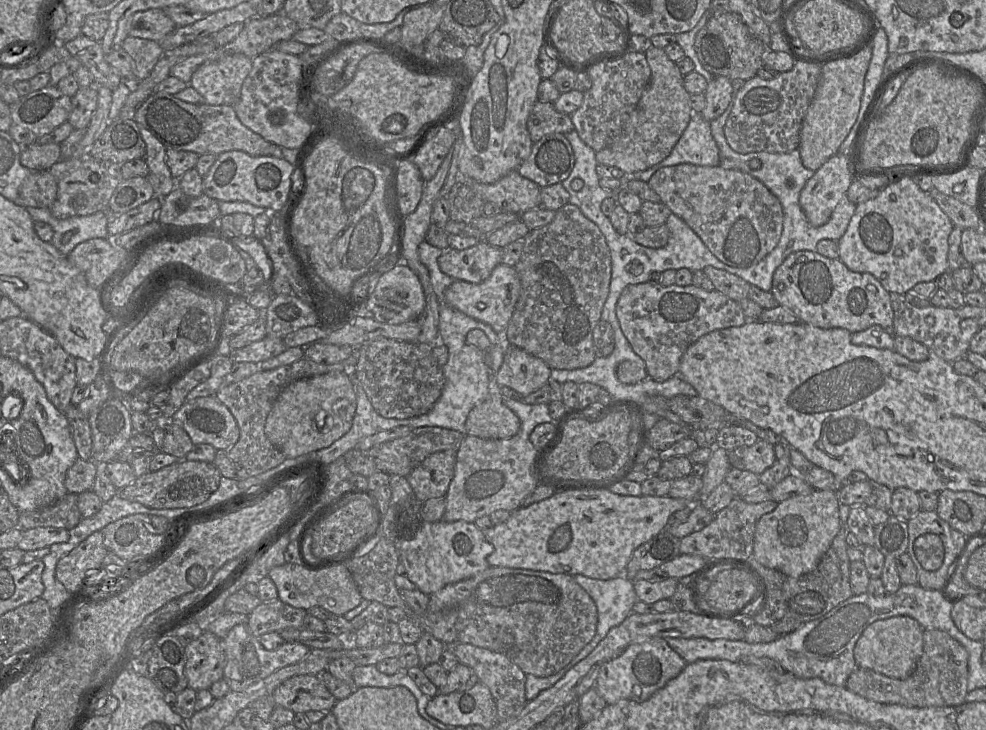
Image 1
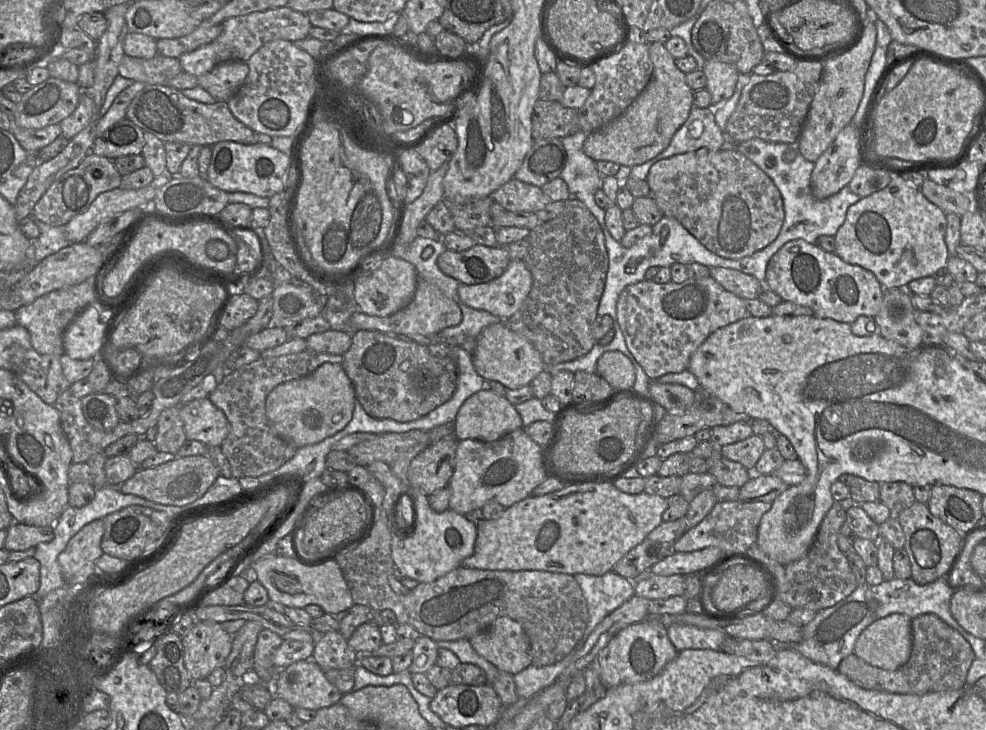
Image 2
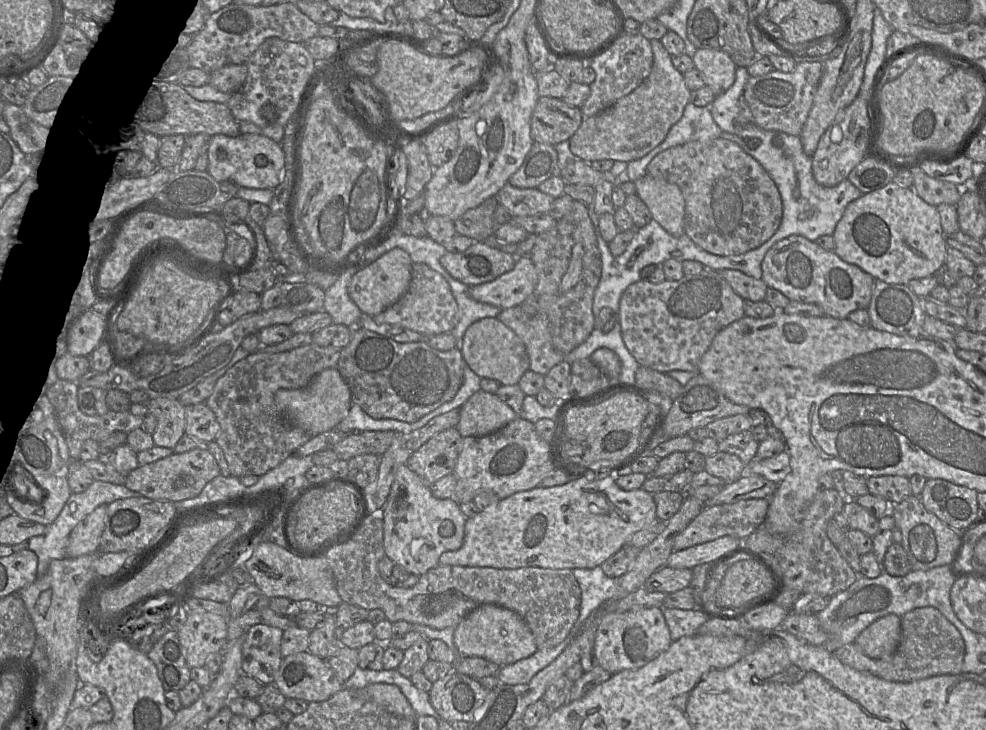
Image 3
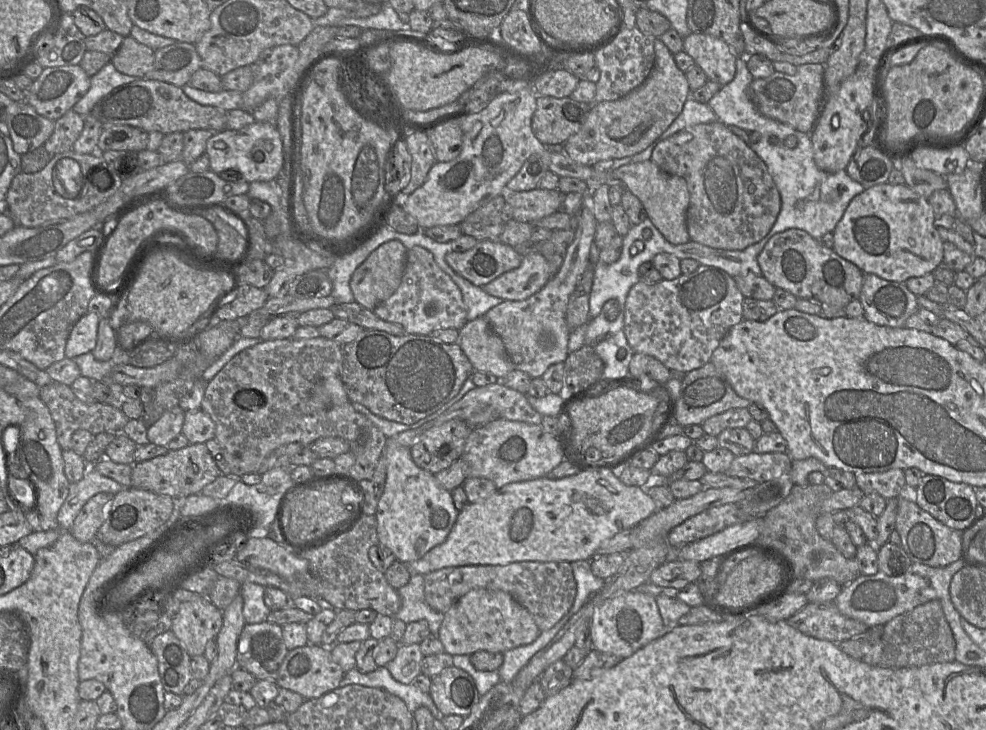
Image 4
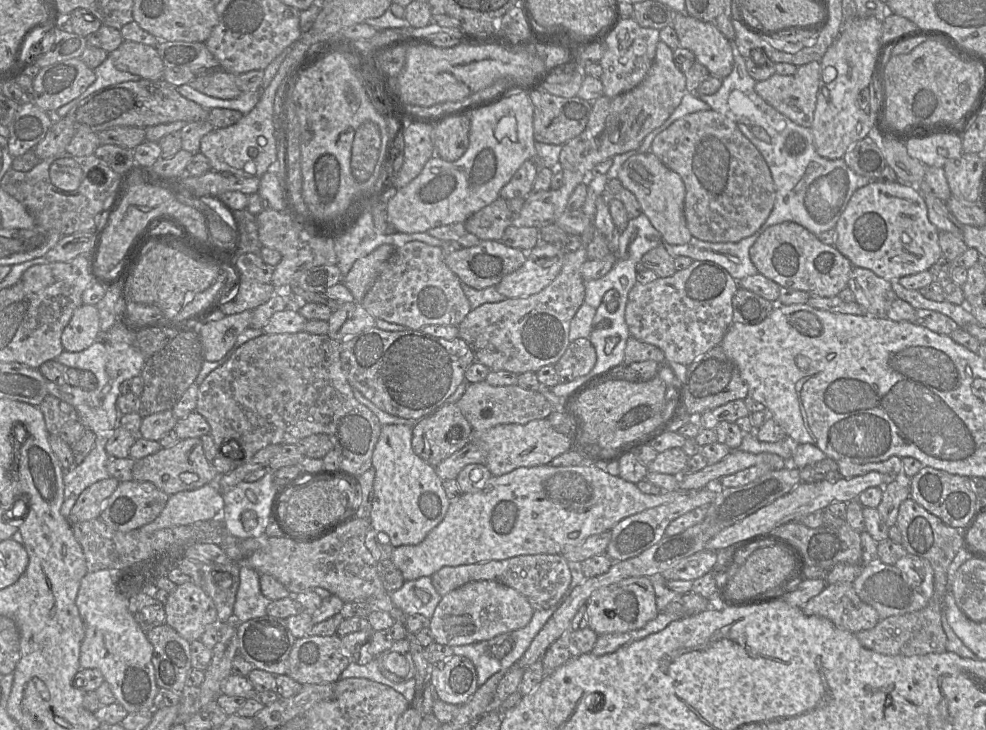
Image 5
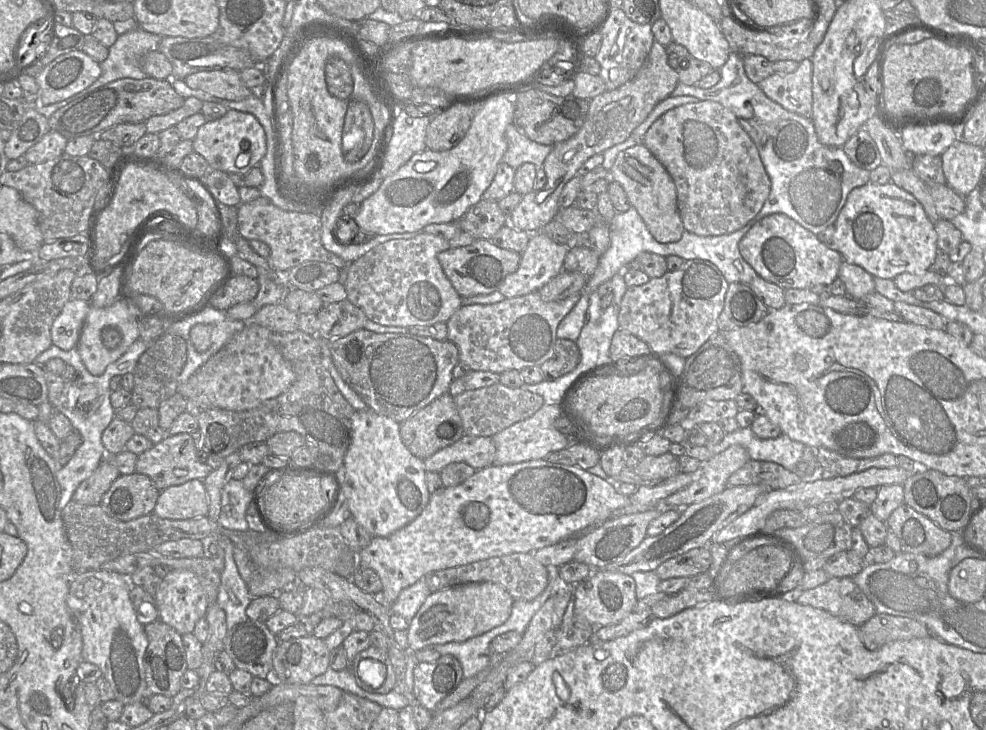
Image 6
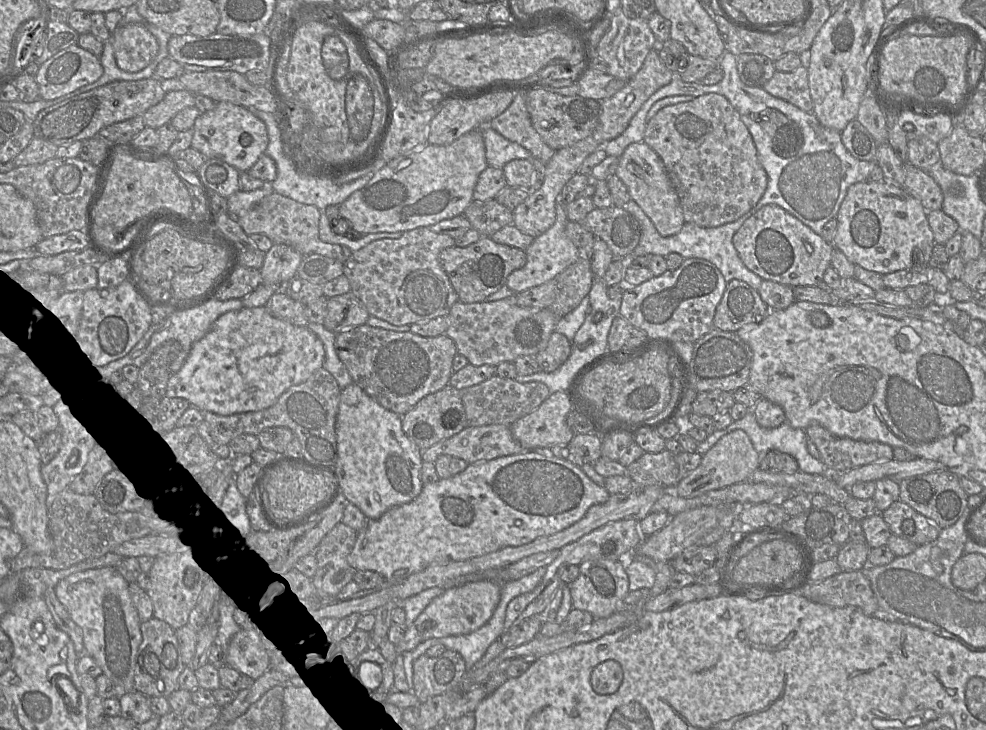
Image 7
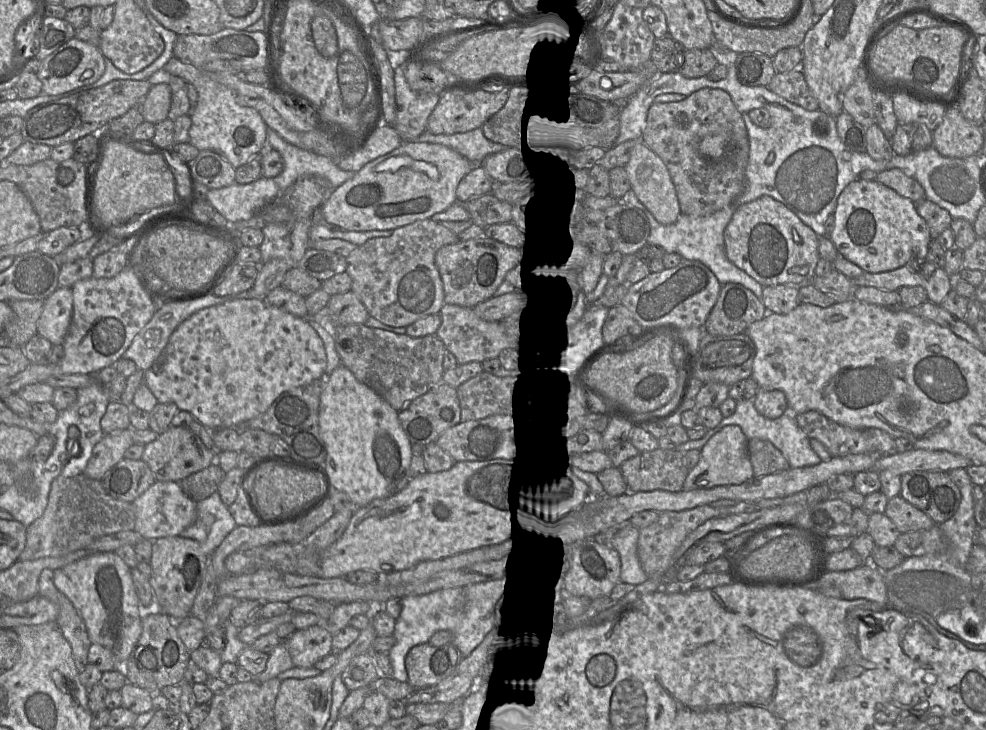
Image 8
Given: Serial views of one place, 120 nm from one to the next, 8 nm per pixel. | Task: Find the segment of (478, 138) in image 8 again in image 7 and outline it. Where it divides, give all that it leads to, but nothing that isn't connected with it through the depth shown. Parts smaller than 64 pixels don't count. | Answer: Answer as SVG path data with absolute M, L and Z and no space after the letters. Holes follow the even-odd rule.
M489 125L477 128L480 128L483 136L489 166L502 168L507 162L514 159L527 159L537 163L526 148L506 139Z

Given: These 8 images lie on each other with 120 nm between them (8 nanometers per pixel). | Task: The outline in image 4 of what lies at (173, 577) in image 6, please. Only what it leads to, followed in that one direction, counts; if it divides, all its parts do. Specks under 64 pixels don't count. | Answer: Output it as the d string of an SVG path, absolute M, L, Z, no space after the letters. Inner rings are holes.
M206 596L197 600L181 602L178 613L172 618L171 630L181 640L188 652L193 656L204 655L209 640L216 639L223 625L223 613Z

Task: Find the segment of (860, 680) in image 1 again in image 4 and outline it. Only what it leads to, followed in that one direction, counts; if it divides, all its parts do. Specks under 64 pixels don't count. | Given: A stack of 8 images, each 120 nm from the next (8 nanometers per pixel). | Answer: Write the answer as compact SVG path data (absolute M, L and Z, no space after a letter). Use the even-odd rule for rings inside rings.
M930 600L897 615L884 625L876 625L856 637L838 643L850 657L866 664L900 669L955 661L956 642L943 612L941 602Z

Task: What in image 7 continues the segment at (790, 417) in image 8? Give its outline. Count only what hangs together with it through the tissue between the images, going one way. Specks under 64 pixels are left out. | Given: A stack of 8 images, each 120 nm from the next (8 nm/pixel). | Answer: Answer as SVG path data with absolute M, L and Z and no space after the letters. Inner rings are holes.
M748 409L746 415L743 418L736 421L733 420L733 422L728 427L722 430L715 430L712 434L708 435L704 441L698 443L696 452L700 455L705 454L722 436L735 429L741 429L748 435L757 453L769 450L777 450L787 453L796 459L799 471L813 475L820 475L823 473L824 463L821 460L813 458L807 450L808 437L805 433L805 430L794 428L787 421L775 428L761 427L756 421L753 409Z

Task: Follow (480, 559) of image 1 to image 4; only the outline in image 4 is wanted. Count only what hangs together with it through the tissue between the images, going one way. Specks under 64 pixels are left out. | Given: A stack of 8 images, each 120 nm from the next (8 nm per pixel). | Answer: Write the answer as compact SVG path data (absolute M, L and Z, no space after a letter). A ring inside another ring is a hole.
M388 438L384 447L387 475L376 511L379 543L388 547L403 563L422 558L430 549L443 543L454 526L459 511L450 491L443 488L434 474L418 467L409 447Z

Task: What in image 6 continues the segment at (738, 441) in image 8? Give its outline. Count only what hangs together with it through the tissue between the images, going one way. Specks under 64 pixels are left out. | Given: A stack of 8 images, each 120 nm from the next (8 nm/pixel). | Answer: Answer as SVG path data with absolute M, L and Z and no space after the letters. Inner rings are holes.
M731 445L724 451L702 462L700 478L664 500L658 507L682 509L722 492L728 478L750 460L747 450L741 445Z

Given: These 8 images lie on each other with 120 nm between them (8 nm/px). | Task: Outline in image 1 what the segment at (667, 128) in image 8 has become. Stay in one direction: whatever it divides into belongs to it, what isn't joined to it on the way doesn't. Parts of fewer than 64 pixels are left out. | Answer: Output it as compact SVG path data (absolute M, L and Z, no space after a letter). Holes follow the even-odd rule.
M682 163L658 169L648 181L672 214L682 219L723 263L738 268L757 264L778 244L783 210L778 198L759 180L720 165Z

